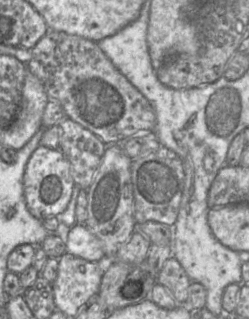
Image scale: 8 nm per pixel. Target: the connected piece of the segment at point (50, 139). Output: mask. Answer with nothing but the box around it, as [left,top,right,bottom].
[40,117,106,189]

